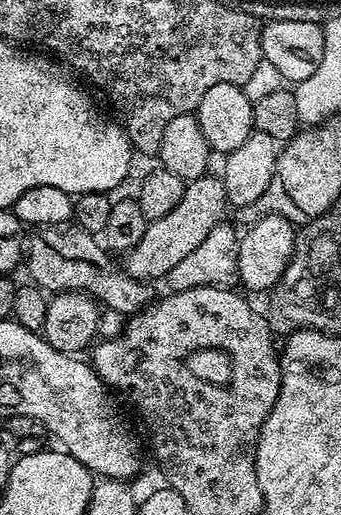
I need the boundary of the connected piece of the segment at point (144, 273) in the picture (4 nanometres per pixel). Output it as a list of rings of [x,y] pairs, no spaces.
[[[207,175],[189,182],[180,203],[176,203],[168,215],[149,222],[144,239],[140,239],[140,243],[124,255],[125,272],[137,281],[149,283],[156,282],[157,277],[158,280],[165,278],[166,273],[172,271],[176,263],[181,263],[203,241],[208,231],[223,220],[225,209],[228,209],[228,202],[221,176]]]

